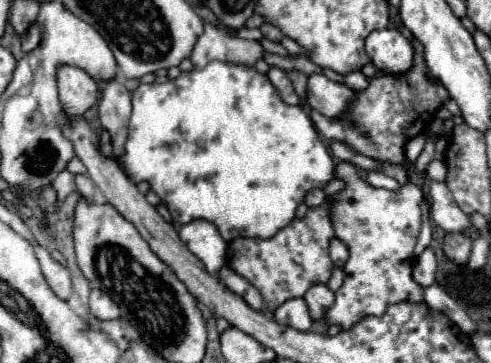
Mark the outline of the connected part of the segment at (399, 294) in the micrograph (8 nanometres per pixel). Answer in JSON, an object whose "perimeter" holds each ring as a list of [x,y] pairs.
{"perimeter":[[[340,162],[334,168],[334,178],[340,178],[344,188],[334,196],[326,196],[326,204],[334,232],[348,246],[350,258],[344,264],[344,284],[336,290],[336,302],[326,312],[326,322],[340,324],[348,330],[364,316],[384,314],[390,304],[424,300],[424,288],[412,278],[412,258],[420,234],[420,202],[424,192],[412,182],[396,192],[374,188],[350,162]]]}

